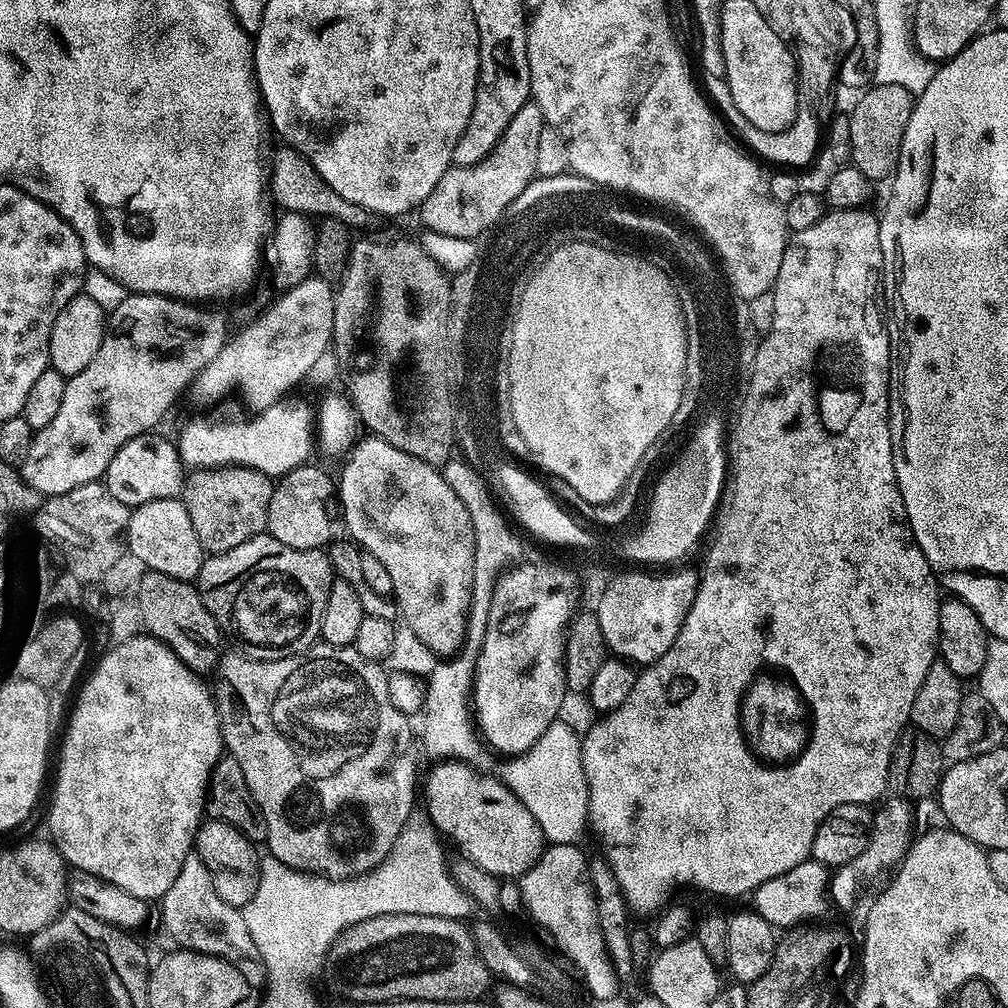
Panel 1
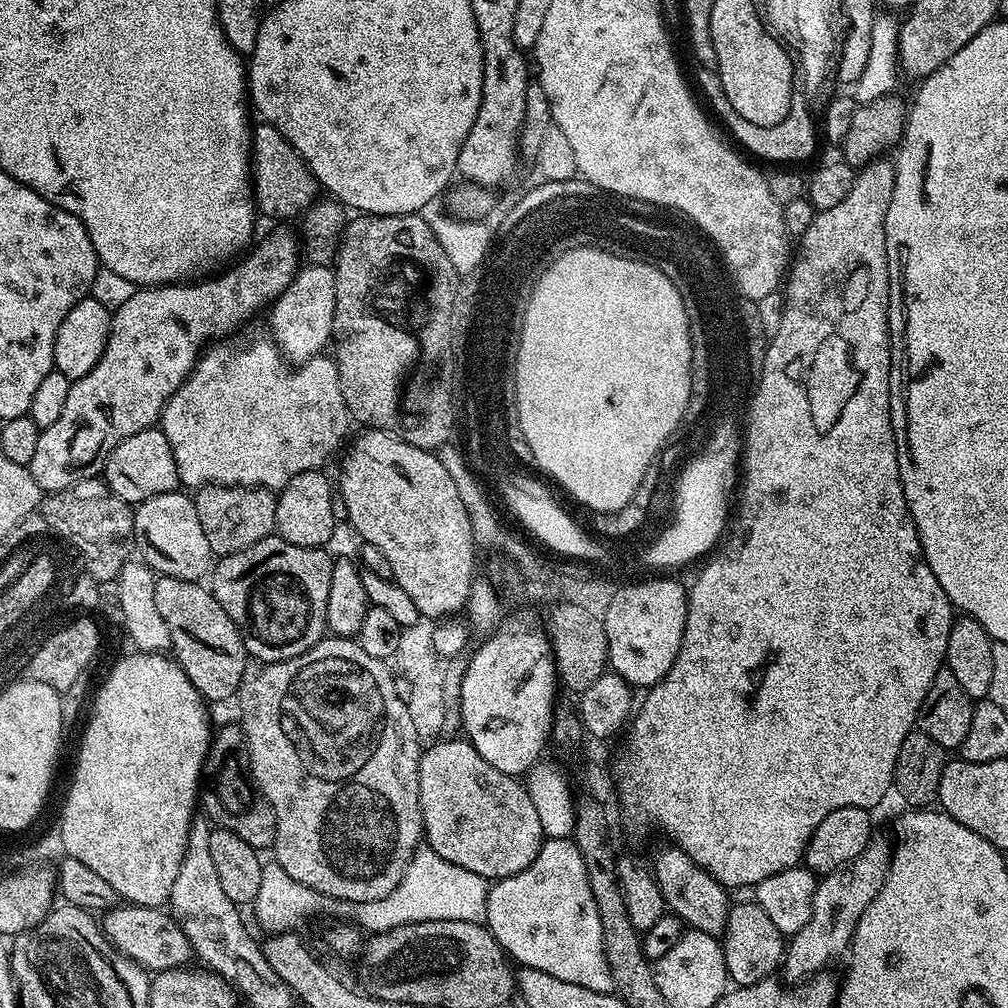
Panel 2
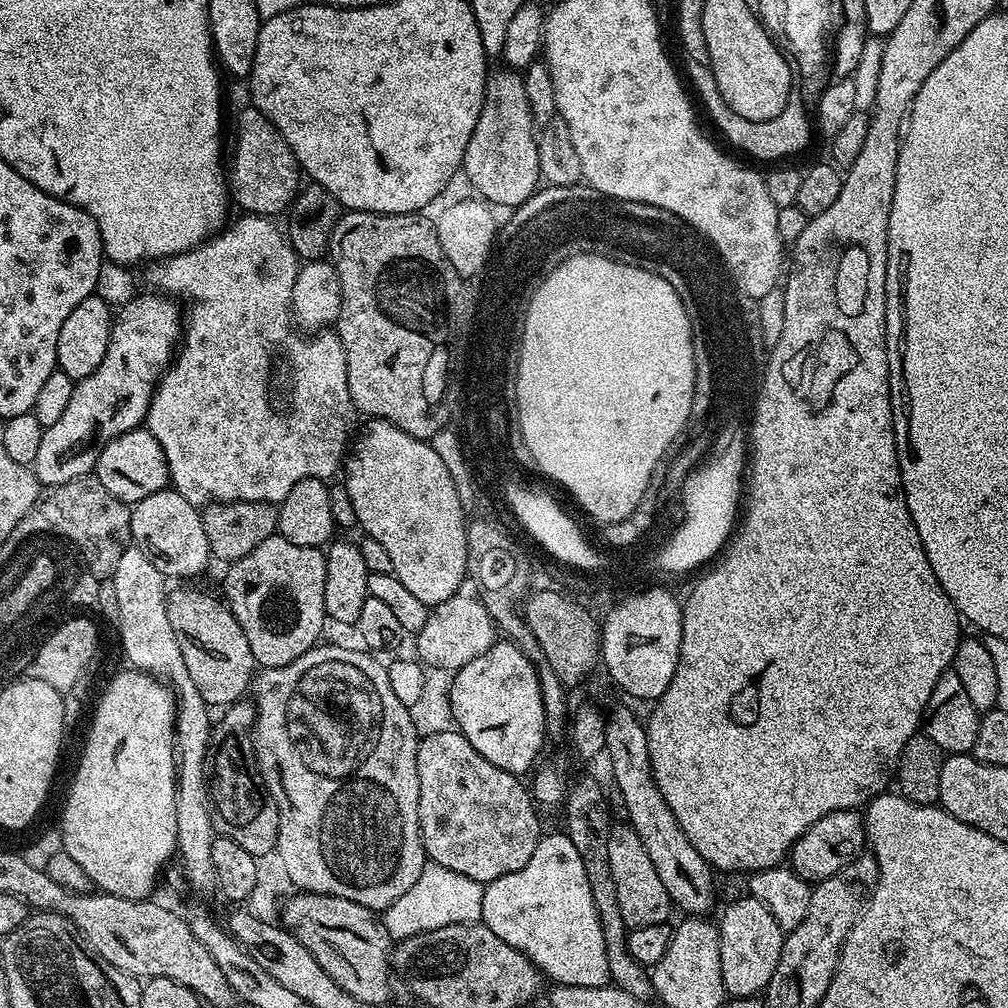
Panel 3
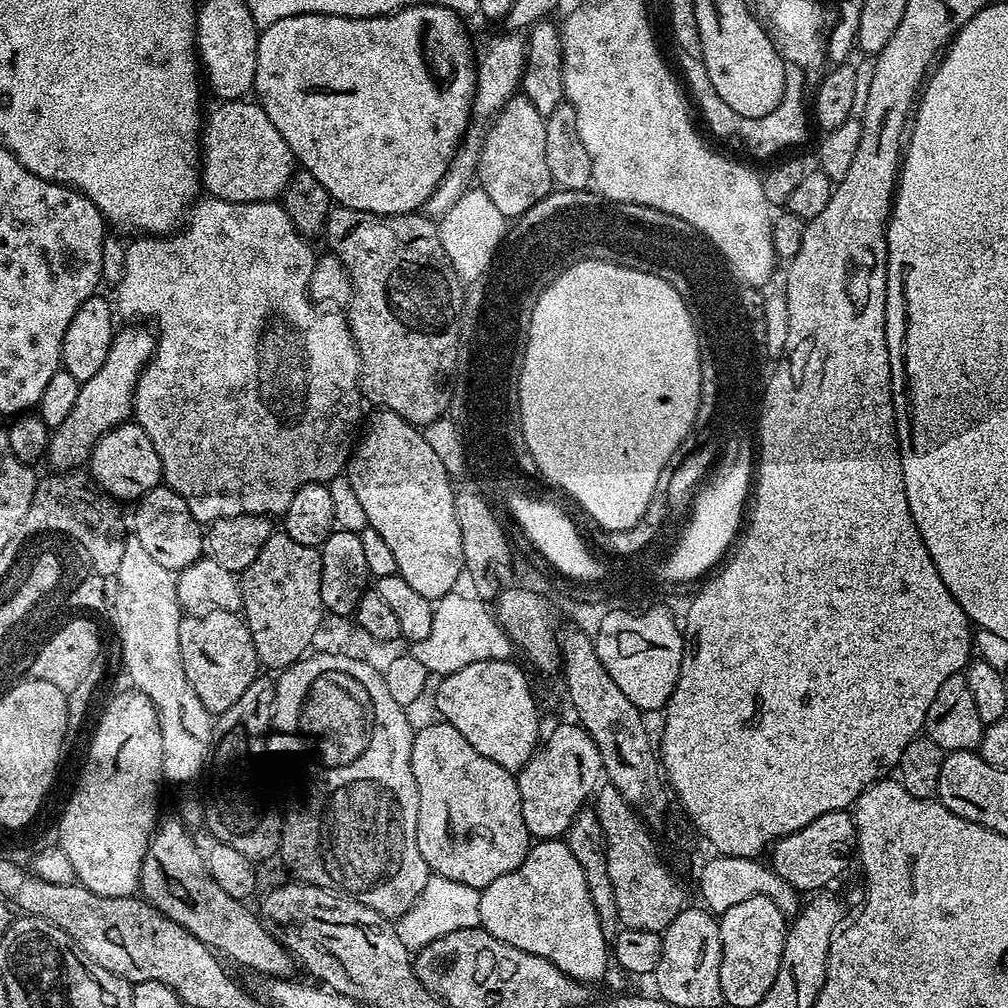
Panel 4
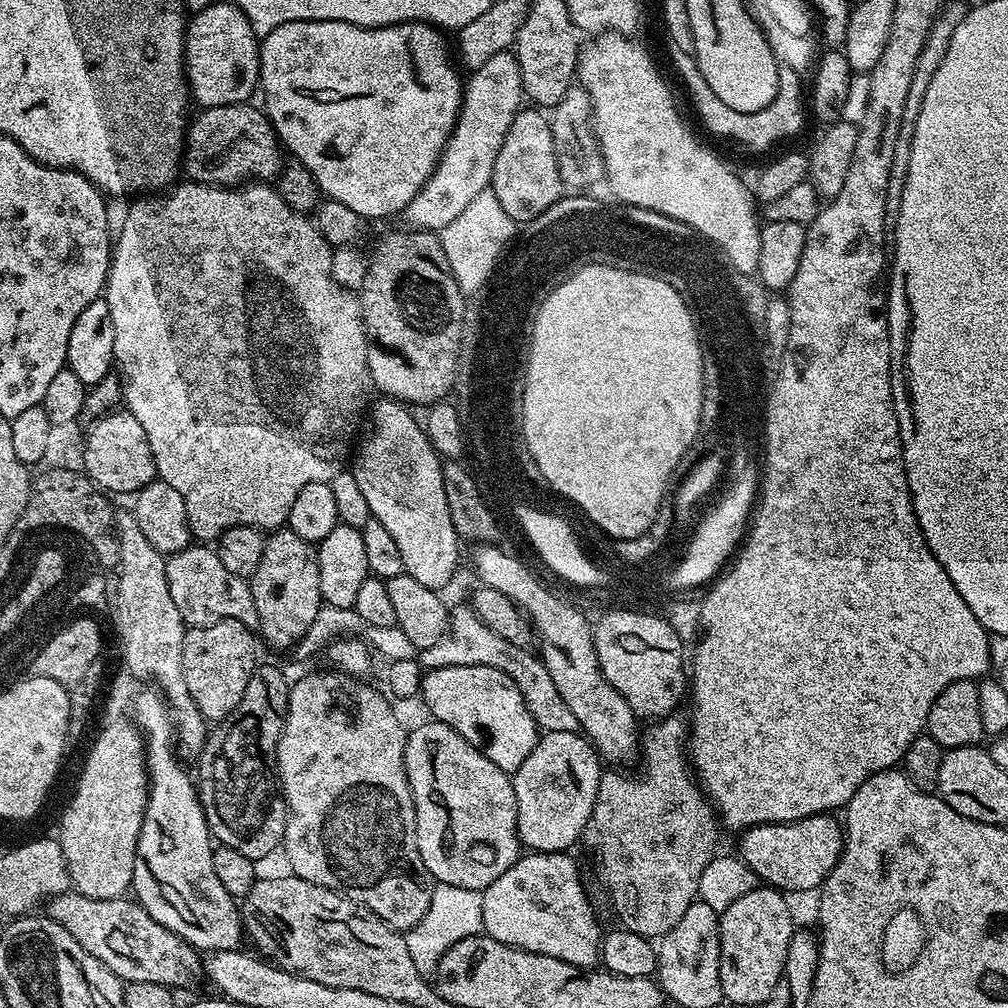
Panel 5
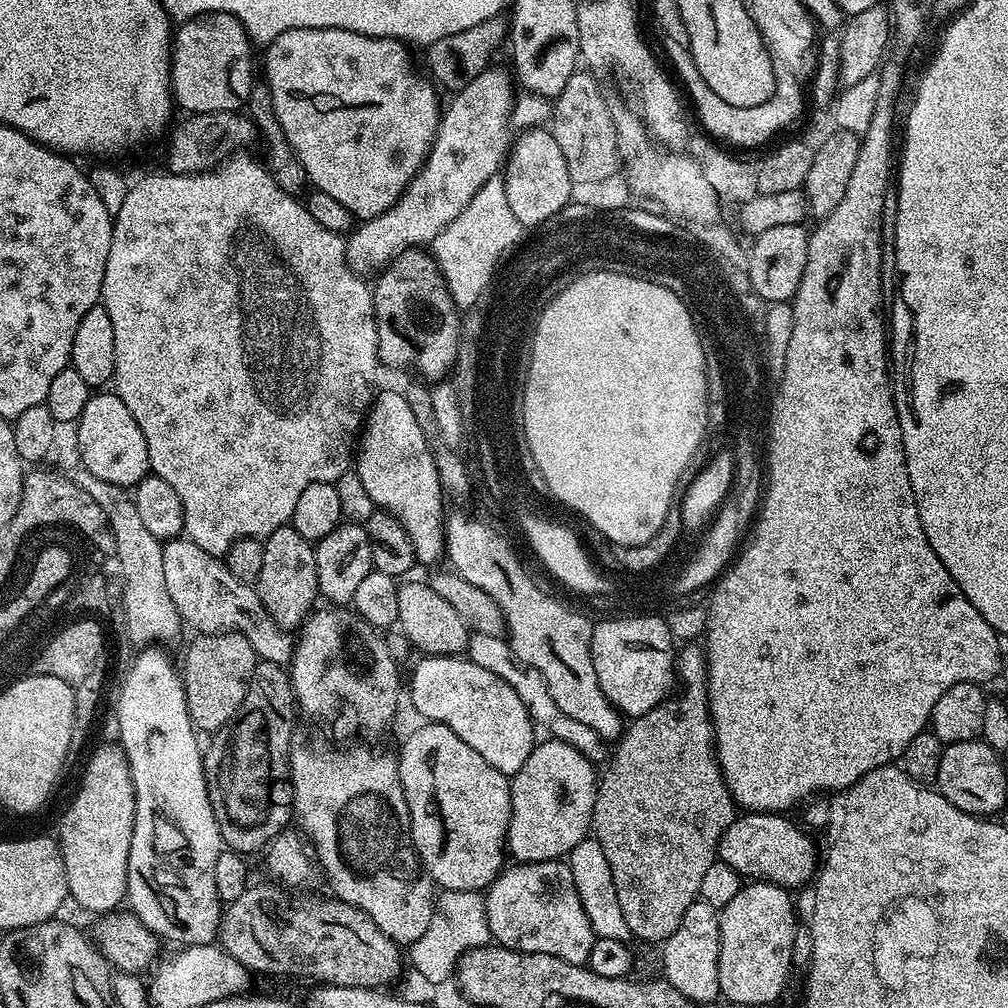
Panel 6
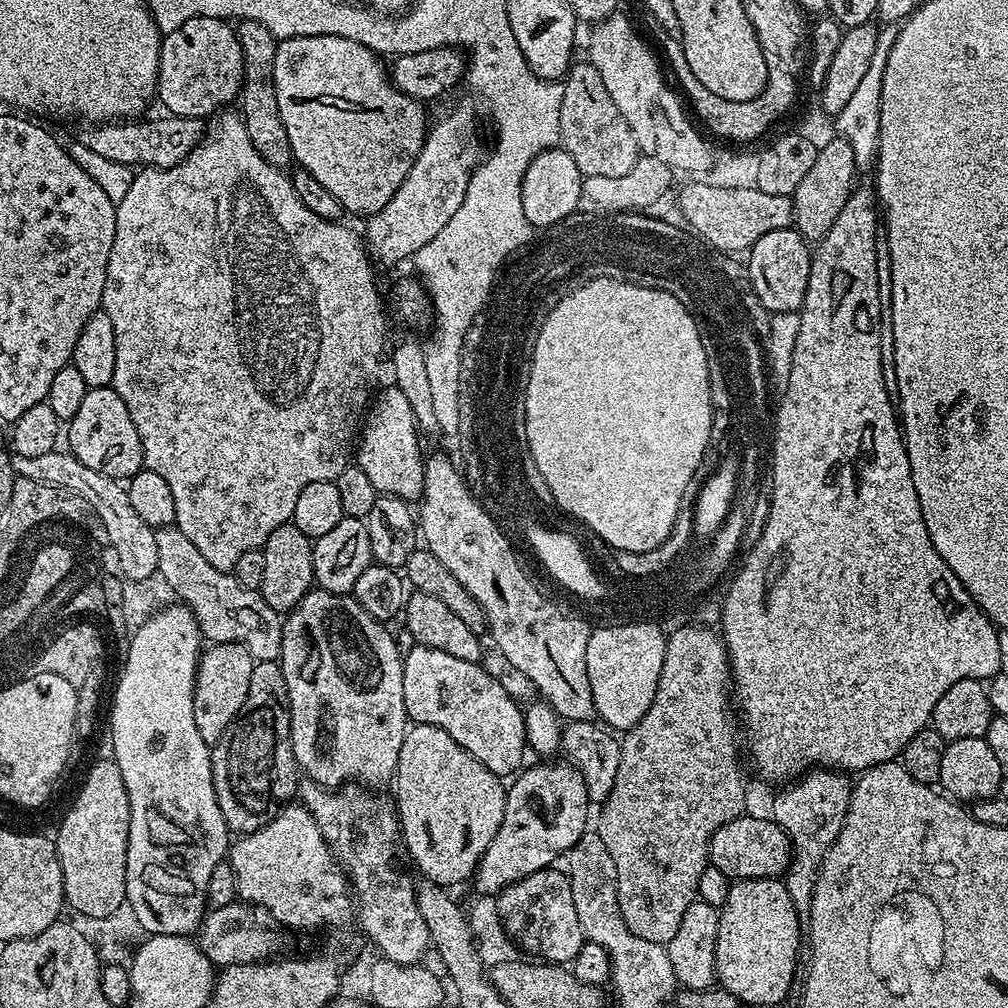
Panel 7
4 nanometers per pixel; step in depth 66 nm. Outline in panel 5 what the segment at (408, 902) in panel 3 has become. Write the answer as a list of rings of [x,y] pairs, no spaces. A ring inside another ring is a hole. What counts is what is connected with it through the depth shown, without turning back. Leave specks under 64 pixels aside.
[[[436,884],[432,889],[430,906],[422,918],[413,928],[408,929],[404,936],[406,950],[410,950],[410,958],[414,958],[414,966],[425,974],[435,973],[440,967],[440,957],[454,946],[462,938],[479,936],[484,932],[482,922],[482,898],[483,892],[474,890],[462,890],[462,886],[450,886],[449,884]]]

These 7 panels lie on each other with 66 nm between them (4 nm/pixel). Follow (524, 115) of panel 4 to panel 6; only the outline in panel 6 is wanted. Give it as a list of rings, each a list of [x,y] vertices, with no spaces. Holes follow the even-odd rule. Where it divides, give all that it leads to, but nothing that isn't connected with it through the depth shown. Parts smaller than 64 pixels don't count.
[[[547,127],[529,128],[520,141],[511,145],[502,168],[502,179],[506,190],[506,200],[514,218],[518,218],[521,229],[535,230],[542,222],[554,218],[558,210],[573,203],[573,182],[570,170],[566,168],[566,158],[562,158],[562,149],[554,142]]]

